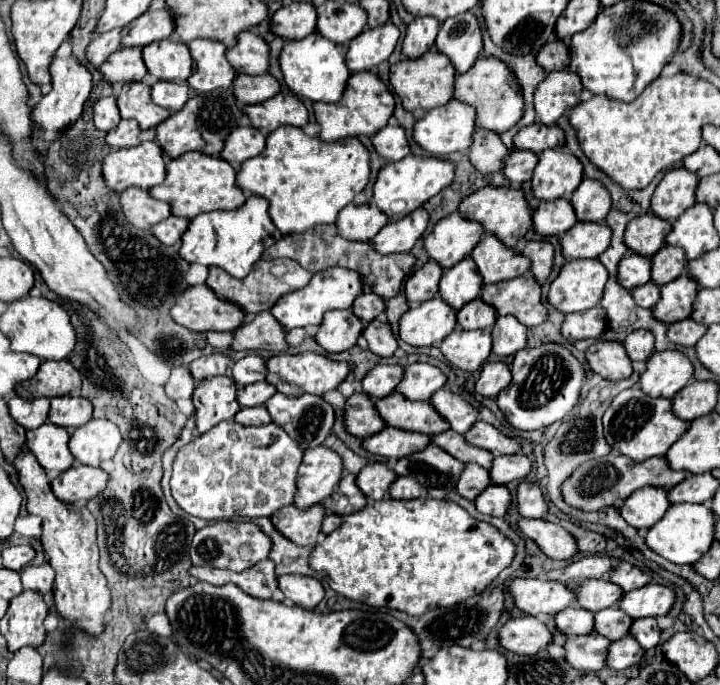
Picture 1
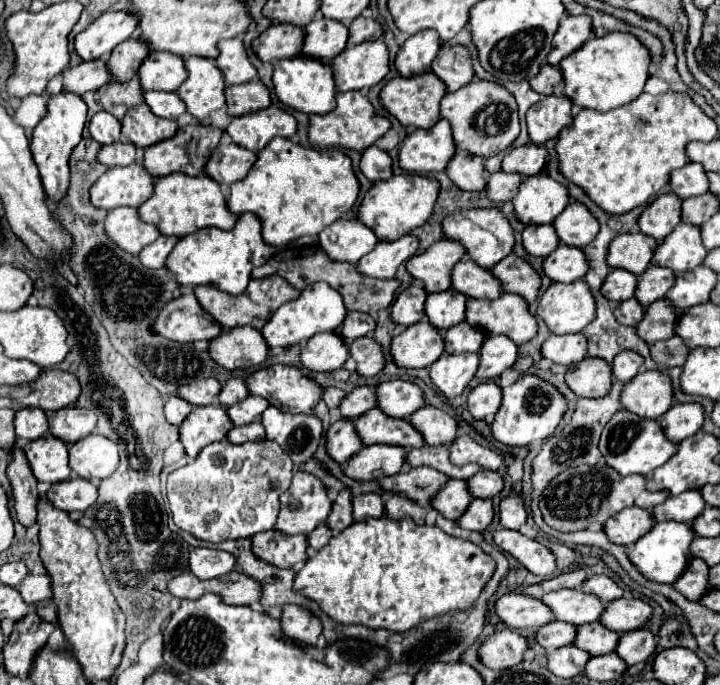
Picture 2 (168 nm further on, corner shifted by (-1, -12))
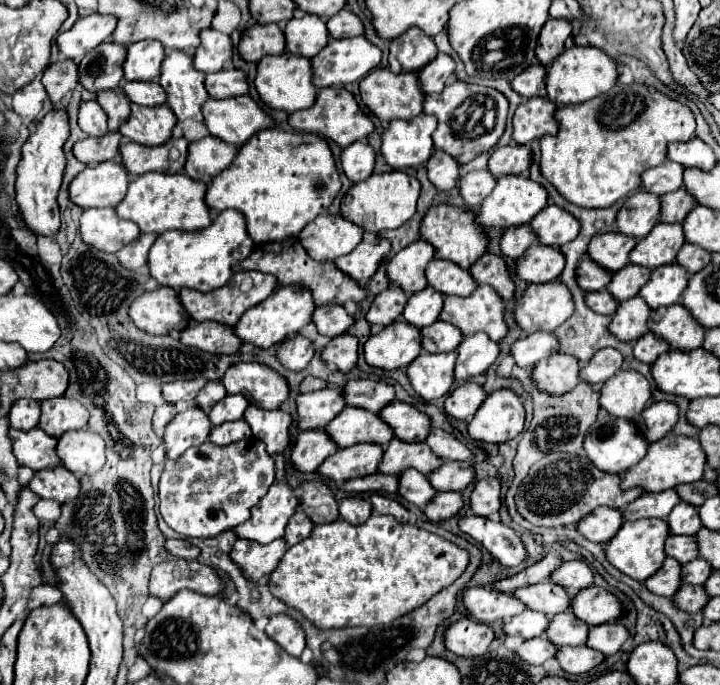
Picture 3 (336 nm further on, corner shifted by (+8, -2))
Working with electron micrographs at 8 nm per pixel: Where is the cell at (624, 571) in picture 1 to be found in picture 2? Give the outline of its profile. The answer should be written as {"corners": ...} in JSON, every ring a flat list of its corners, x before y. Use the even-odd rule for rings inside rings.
{"corners":[[598,574,590,576,590,578,586,580,586,584,582,586,582,590,588,592,588,594,598,596,598,598,604,600,604,602,618,600,618,598,622,598,622,592,624,592,612,578,608,578,608,576,598,576]]}

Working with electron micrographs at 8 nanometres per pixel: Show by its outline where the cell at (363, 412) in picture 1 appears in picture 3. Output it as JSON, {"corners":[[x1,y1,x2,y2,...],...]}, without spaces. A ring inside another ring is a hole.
{"corners":[[325,430,299,432,291,448,291,464,297,472,315,472,331,452,337,452,337,446,329,442]]}

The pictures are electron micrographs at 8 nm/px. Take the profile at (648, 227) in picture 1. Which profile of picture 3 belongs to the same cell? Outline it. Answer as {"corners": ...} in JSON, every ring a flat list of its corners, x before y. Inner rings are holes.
{"corners":[[619,232,597,234,591,238,587,254,593,262,609,272,621,270,629,262,629,252,635,246,635,238,629,238]]}

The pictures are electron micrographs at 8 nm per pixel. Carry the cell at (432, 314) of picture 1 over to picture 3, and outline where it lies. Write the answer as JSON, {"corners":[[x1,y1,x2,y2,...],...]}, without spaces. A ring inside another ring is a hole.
{"corners":[[393,322,365,342,365,362,381,370,407,368,421,352,419,338,419,328,409,326,407,322]]}

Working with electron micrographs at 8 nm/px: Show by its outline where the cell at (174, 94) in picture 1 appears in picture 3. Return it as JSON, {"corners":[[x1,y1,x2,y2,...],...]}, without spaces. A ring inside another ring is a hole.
{"corners":[[127,82,123,86,125,96,129,102,135,102,139,106,159,106,165,104,165,90,161,90,161,84,151,82]]}

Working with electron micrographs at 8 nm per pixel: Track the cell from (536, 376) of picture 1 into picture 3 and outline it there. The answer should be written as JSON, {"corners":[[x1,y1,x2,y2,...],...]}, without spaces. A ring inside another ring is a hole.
{"corners":[[511,390,493,392,467,424,467,432,477,442,501,444,515,438,525,424,525,410]]}

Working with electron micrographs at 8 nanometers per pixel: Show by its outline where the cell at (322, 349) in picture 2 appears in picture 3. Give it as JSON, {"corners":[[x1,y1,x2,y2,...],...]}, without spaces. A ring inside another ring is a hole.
{"corners":[[295,334,287,340,283,340,277,348,279,362,291,372,303,372,307,368,309,360,313,358,313,354,315,354,313,342,301,334]]}

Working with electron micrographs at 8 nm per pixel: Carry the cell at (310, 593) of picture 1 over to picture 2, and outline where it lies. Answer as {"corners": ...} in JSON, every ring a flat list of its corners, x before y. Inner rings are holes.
{"corners":[[298,604,282,606,280,624,286,638,294,638,294,642,302,644,316,644,322,632,320,618,312,610]]}

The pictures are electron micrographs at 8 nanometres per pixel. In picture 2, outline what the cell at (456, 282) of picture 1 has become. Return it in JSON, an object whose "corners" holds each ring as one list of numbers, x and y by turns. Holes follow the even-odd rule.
{"corners":[[454,288,438,294,428,294,426,316,436,328,446,330,464,320,466,302,468,302,468,296,462,292,454,292]]}

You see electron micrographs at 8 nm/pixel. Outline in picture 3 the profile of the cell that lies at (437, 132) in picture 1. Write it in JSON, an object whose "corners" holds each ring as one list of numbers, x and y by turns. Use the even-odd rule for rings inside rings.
{"corners":[[419,114,413,120,393,120,381,136,381,156,393,170,423,166,433,152,431,134,437,120]]}

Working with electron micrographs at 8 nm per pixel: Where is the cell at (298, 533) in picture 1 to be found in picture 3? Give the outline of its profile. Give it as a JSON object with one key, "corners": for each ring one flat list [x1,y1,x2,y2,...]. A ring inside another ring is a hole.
{"corners":[[237,540,231,550,231,560,239,566,241,574,257,584,261,578,265,578,269,572,277,568,277,562,285,554,287,546,285,540,275,540,267,546,257,546,257,542,245,542]]}

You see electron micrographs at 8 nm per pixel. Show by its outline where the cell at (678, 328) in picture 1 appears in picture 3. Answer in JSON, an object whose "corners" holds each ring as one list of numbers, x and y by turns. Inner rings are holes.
{"corners":[[645,334,641,336,635,346,633,346,633,356,639,360,639,362,645,362,645,364,653,364,657,360,659,354,663,354,669,346,665,346,665,342,661,342,661,338,657,338,655,334]]}

